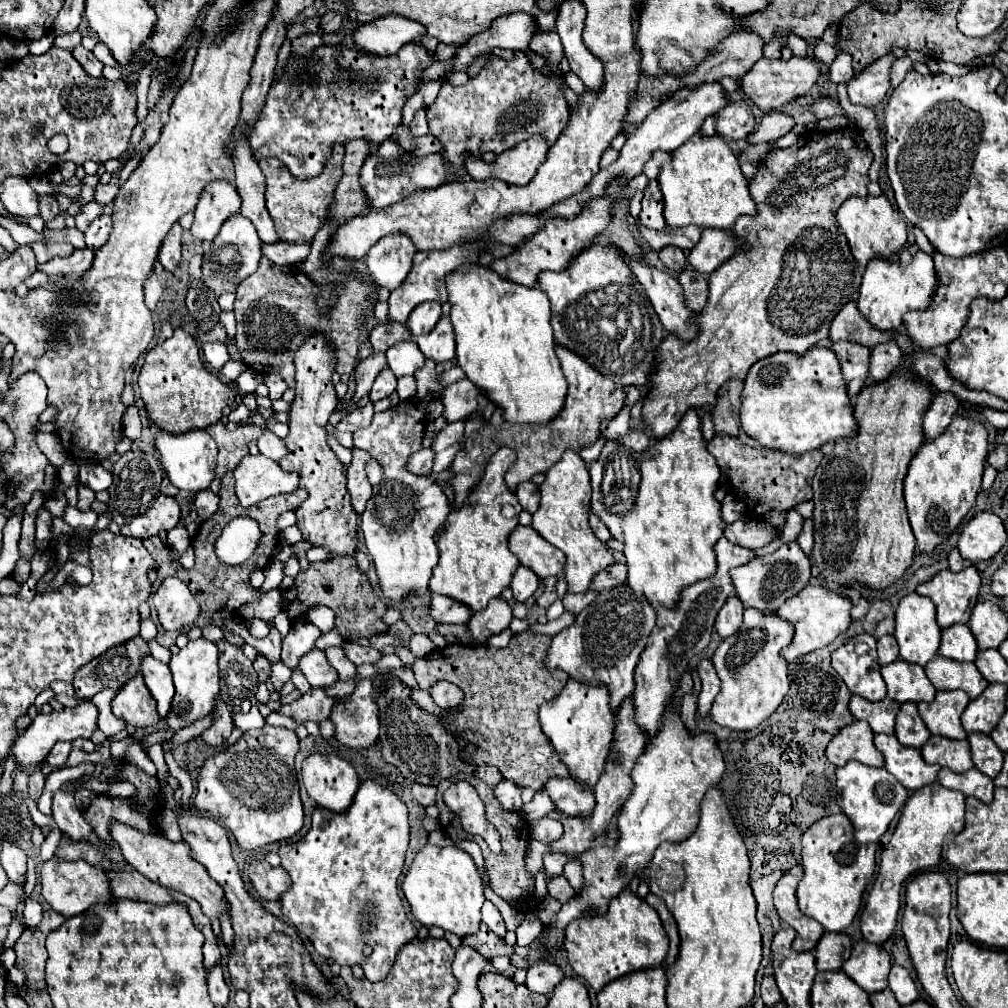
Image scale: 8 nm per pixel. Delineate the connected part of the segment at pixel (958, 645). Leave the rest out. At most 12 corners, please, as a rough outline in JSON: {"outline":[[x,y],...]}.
{"outline":[[966,624],[942,630],[940,654],[974,662],[976,640]]}

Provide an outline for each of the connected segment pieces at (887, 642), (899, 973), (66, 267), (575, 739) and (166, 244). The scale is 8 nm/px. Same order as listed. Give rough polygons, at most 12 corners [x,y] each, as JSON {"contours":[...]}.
{"contours":[[[878,638],[878,662],[898,660],[896,638]],[[892,966],[888,986],[896,1000],[912,1004],[918,998],[916,984],[902,966]],[[74,250],[68,258],[38,264],[48,276],[80,278],[94,260],[94,250]],[[570,680],[540,706],[568,776],[594,788],[610,754],[608,690]],[[180,224],[160,246],[158,260],[168,272],[180,262]]]}

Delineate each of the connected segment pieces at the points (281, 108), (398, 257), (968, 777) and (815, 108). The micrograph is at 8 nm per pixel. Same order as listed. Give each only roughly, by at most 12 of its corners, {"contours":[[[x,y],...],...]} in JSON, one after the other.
{"contours":[[[290,54],[248,132],[254,160],[318,176],[336,142],[376,150],[432,54]],[[392,234],[370,248],[364,264],[376,286],[406,280],[414,244]],[[942,768],[938,782],[964,796],[992,802],[994,782],[976,768]],[[818,98],[810,106],[816,118],[842,114],[838,100]]]}

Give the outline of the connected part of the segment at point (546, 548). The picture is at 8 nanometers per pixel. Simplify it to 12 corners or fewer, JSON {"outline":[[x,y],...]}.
{"outline":[[518,524],[508,548],[540,580],[562,574],[564,554]]}

